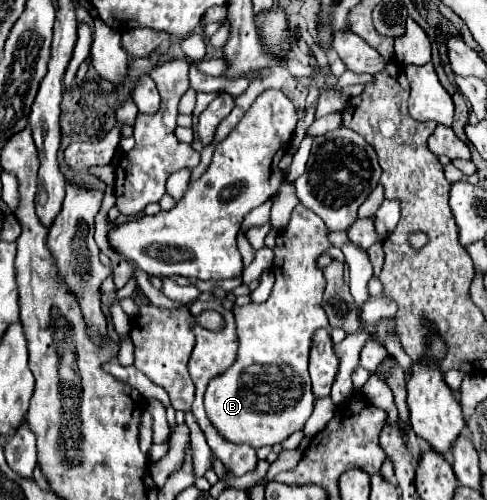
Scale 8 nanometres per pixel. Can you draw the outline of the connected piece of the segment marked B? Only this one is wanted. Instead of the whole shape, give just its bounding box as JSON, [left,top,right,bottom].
[205,203,329,449]

